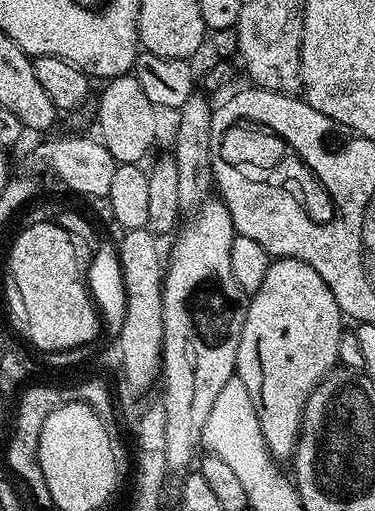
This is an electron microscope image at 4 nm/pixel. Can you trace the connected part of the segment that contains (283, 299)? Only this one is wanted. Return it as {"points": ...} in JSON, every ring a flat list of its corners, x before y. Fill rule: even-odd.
{"points":[[288,257,272,260,261,287,250,294,245,327,241,327,241,343,237,347,235,372,249,390,249,399,253,399,253,411,257,411,257,423,261,423,261,435,265,435,272,457,294,458,305,403,323,378,336,368,339,360,337,343,341,343,341,335,345,332,343,324,345,318,337,299,333,299,333,291,329,291,325,279,321,279,321,275,304,261]]}

